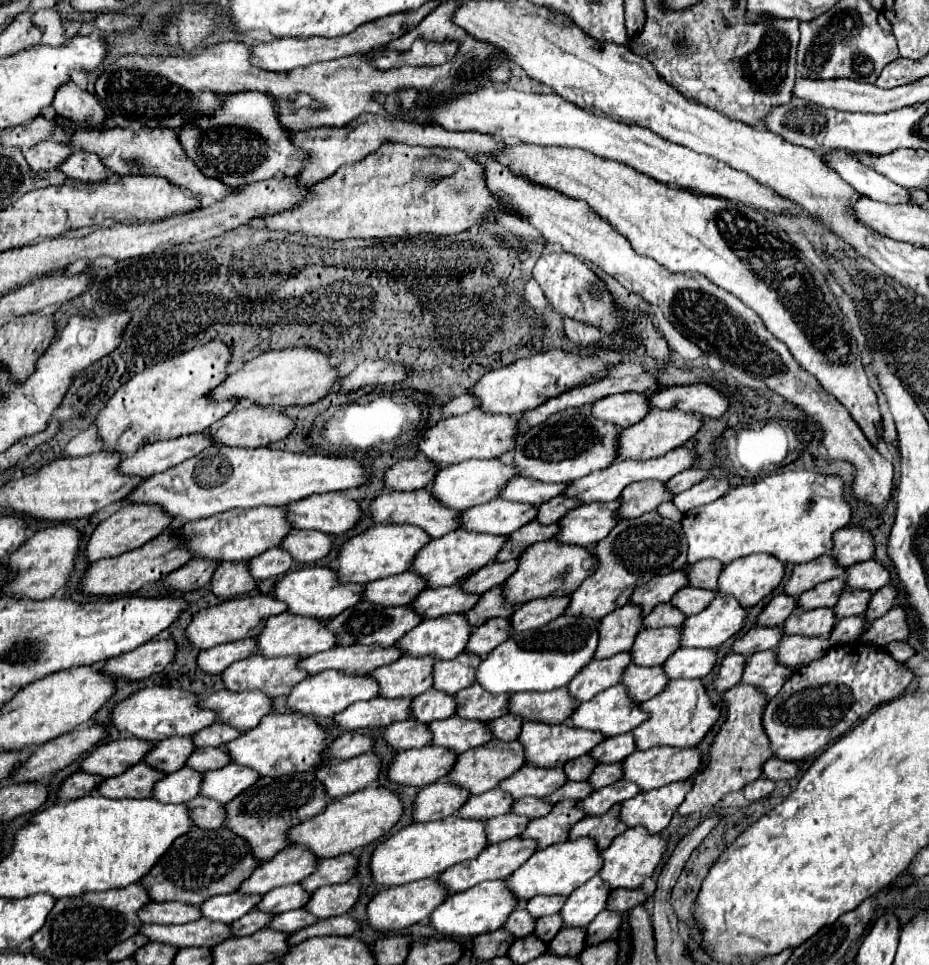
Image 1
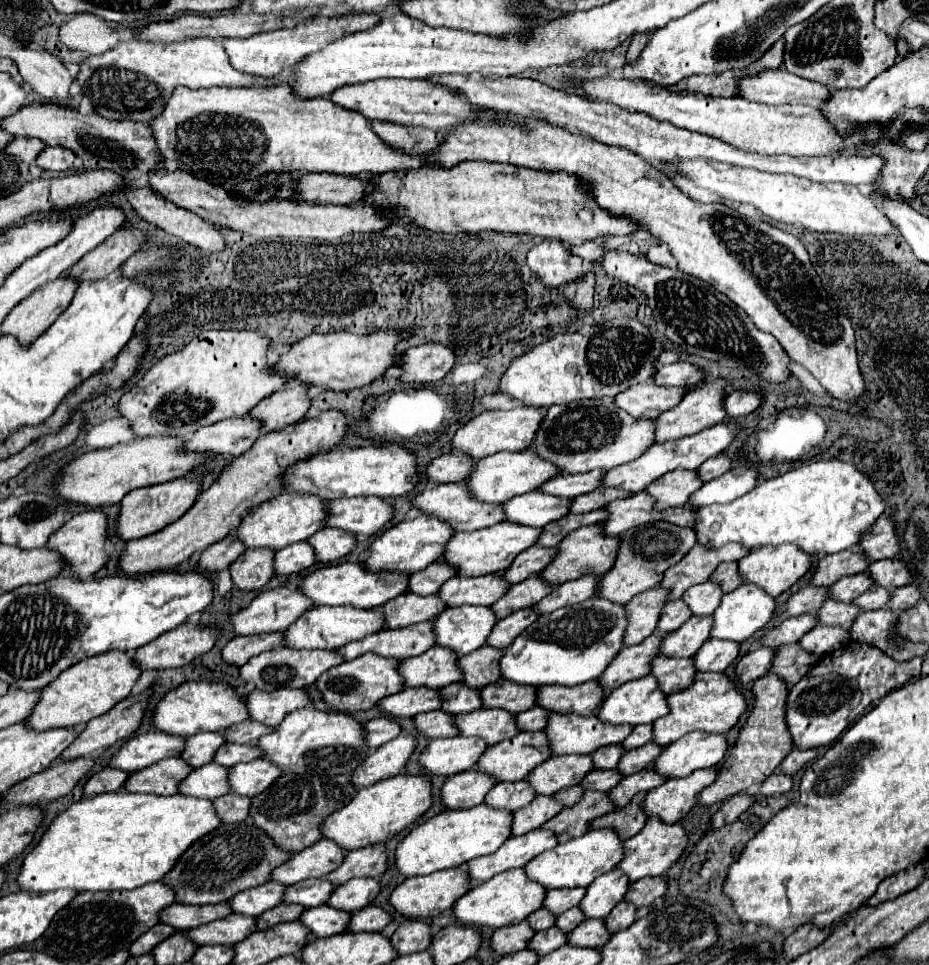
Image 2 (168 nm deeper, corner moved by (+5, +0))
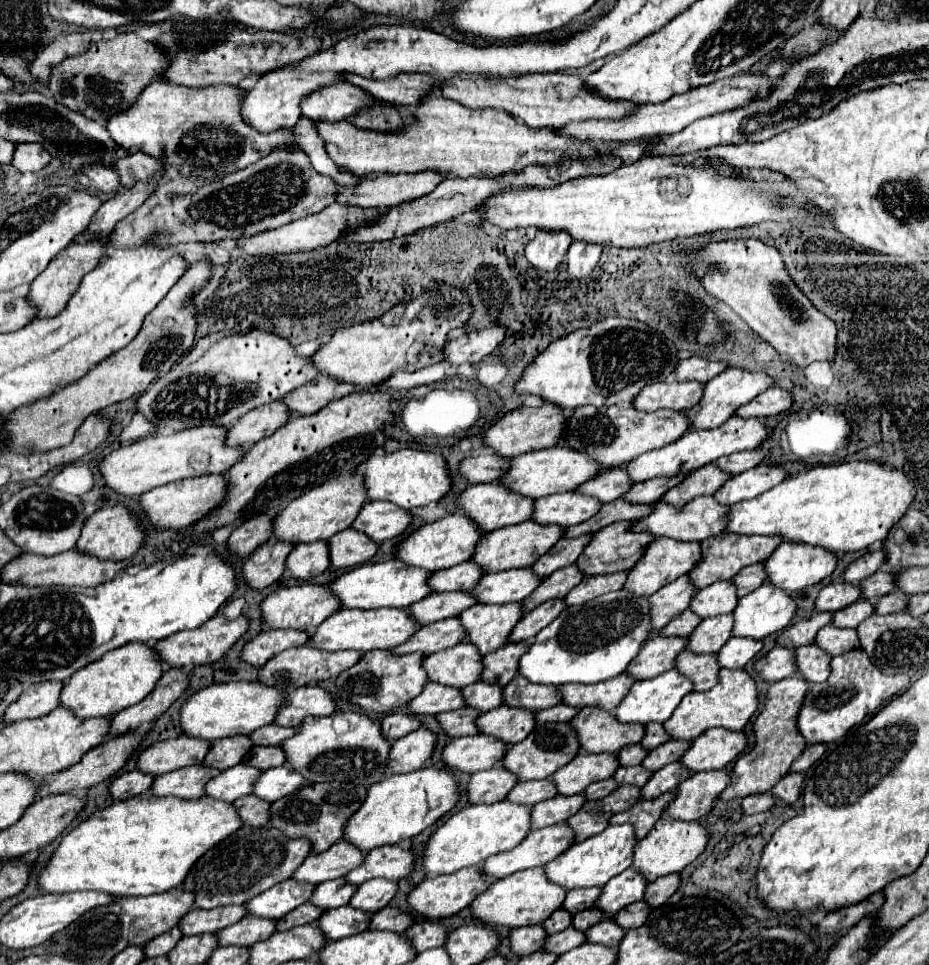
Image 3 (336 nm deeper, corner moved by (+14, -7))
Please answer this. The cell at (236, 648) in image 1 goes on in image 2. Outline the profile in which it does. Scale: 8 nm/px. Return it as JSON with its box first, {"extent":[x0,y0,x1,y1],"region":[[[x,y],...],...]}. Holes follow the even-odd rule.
{"extent":[223,632,283,666],"region":[[[283,632],[259,634],[259,636],[237,636],[223,648],[223,660],[229,664],[243,666],[249,658],[283,646]]]}

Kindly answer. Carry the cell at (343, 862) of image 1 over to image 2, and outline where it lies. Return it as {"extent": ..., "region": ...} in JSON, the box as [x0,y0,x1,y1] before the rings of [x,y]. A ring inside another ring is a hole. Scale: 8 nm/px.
{"extent":[327,844,389,886],"region":[[[383,844],[351,850],[347,852],[345,862],[337,870],[333,870],[327,878],[337,886],[349,882],[351,878],[359,878],[359,876],[379,878],[387,870],[387,862],[389,862],[389,854]]]}

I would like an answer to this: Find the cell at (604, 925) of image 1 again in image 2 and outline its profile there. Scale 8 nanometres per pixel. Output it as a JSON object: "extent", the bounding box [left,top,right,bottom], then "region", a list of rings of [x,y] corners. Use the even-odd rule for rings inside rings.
{"extent":[605,902,637,932],"region":[[[619,902],[615,908],[613,908],[613,912],[605,918],[605,922],[607,922],[607,928],[611,930],[611,932],[619,932],[619,930],[623,930],[623,928],[629,928],[633,922],[635,922],[635,912],[637,912],[637,906],[635,904],[631,904],[631,902]]]}

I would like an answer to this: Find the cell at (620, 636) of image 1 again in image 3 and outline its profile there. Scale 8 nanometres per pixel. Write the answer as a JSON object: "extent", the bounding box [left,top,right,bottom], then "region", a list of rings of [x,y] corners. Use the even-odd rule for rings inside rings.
{"extent":[648,575,696,635],"region":[[[688,575],[678,577],[674,583],[668,583],[660,591],[648,597],[650,603],[650,623],[652,633],[656,635],[674,615],[678,615],[682,609],[688,609],[692,595],[696,593],[694,585],[690,583]]]}

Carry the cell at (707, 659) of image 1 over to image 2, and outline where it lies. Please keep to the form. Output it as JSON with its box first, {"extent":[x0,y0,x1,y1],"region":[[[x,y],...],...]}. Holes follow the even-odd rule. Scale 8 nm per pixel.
{"extent":[695,640,741,672],"region":[[[709,640],[703,644],[703,648],[695,654],[695,664],[699,672],[713,670],[713,672],[723,672],[727,670],[739,656],[741,644],[733,640]]]}

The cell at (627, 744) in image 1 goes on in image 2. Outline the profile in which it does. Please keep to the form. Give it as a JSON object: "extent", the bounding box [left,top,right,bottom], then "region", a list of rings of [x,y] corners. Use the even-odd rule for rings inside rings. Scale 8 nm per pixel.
{"extent":[623,724,651,750],"region":[[[641,724],[641,726],[635,726],[635,730],[625,740],[623,746],[625,746],[625,750],[633,750],[633,748],[639,748],[647,742],[651,742],[651,724]]]}

